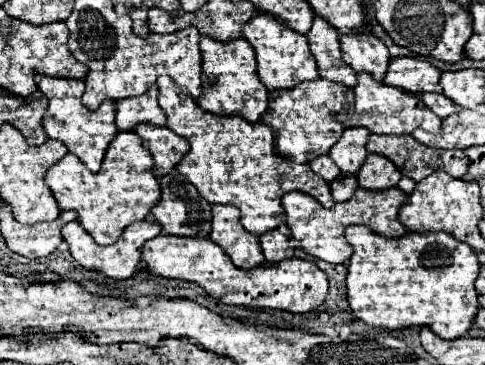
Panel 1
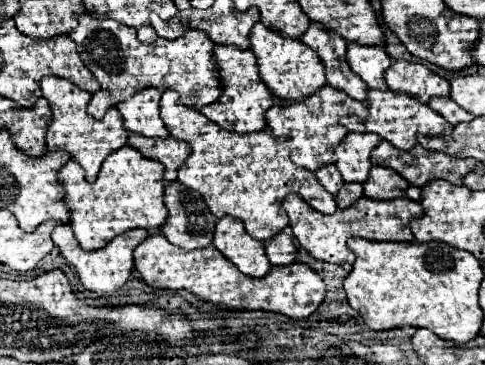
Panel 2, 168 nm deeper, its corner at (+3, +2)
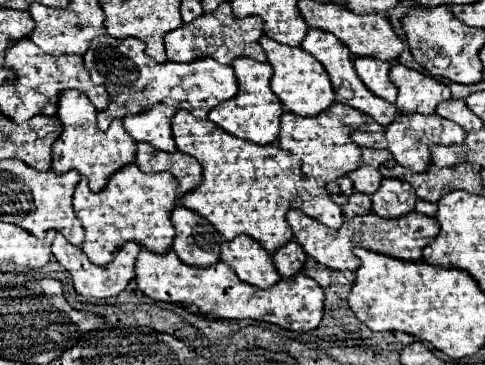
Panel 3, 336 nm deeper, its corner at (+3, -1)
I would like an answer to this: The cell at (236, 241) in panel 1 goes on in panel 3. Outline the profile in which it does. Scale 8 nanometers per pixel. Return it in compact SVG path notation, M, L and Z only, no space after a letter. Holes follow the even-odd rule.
M238 235L232 241L224 241L220 259L230 265L244 283L250 283L254 287L268 289L276 281L280 281L272 257L266 253L266 249L260 247L260 243L246 235Z

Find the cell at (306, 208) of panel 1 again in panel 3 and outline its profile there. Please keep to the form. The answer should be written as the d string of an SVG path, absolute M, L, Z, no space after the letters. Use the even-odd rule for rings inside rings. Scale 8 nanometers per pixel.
M290 209L286 213L286 221L290 223L294 231L294 239L302 245L306 255L316 259L328 269L338 269L338 271L356 271L358 269L358 259L352 255L352 247L362 245L364 249L376 251L376 253L386 253L390 257L406 259L406 261L420 261L422 259L422 247L426 245L426 239L438 235L438 221L434 217L422 215L422 213L408 213L398 219L382 219L374 213L358 215L350 221L344 221L340 229L330 229L322 225L316 219L306 217L298 209Z

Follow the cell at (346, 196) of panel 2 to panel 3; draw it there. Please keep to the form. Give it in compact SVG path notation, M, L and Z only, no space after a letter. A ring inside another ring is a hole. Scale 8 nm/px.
M352 193L350 195L350 199L348 199L348 203L346 205L342 205L342 211L344 211L344 217L346 219L352 219L354 215L364 215L364 213L368 213L372 209L372 205L370 205L370 197L368 195L364 195L364 193Z

